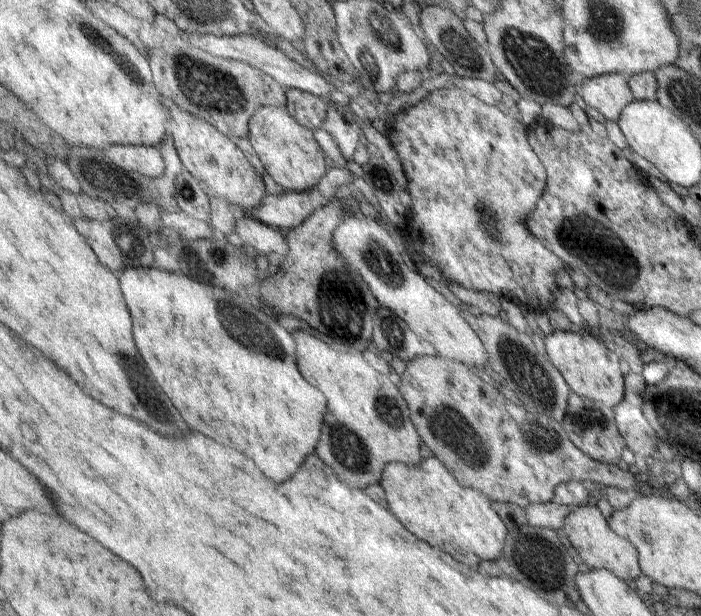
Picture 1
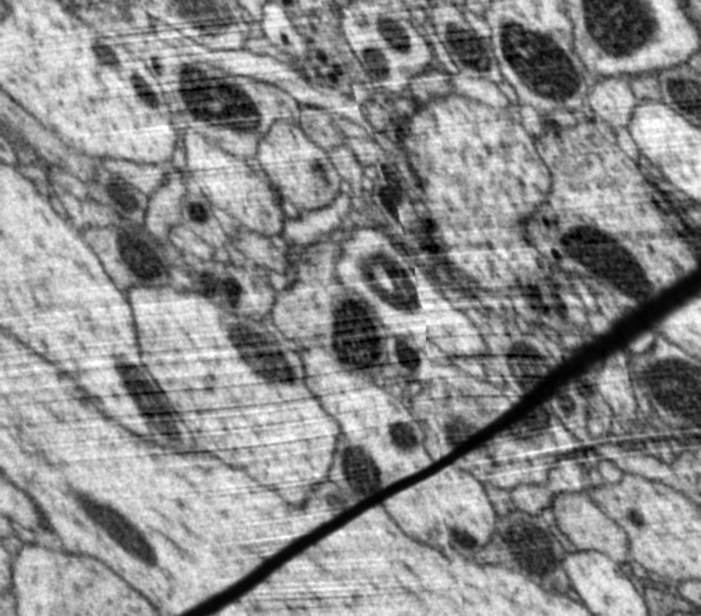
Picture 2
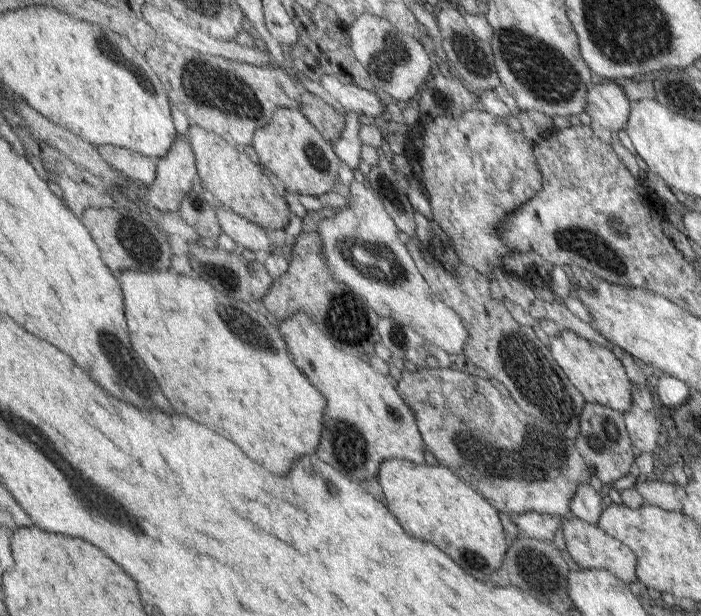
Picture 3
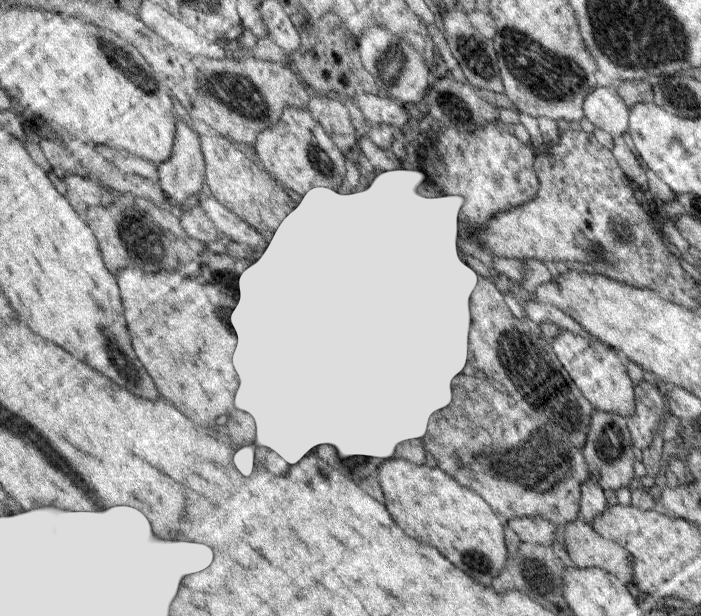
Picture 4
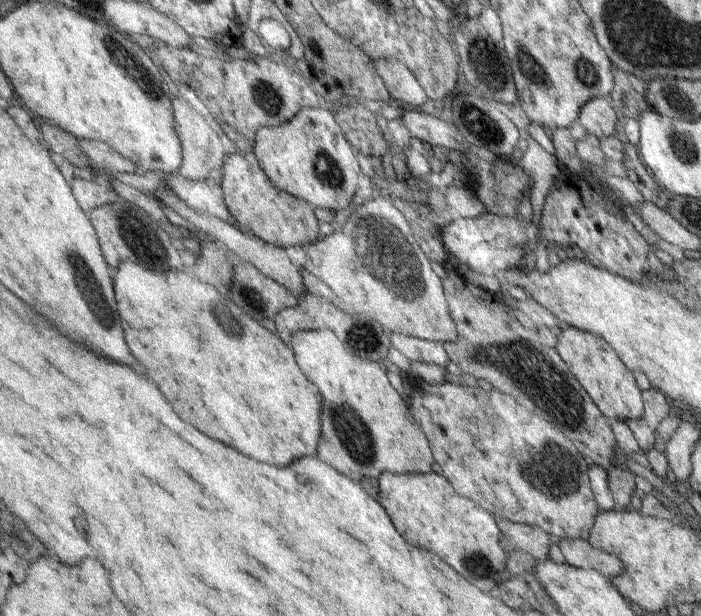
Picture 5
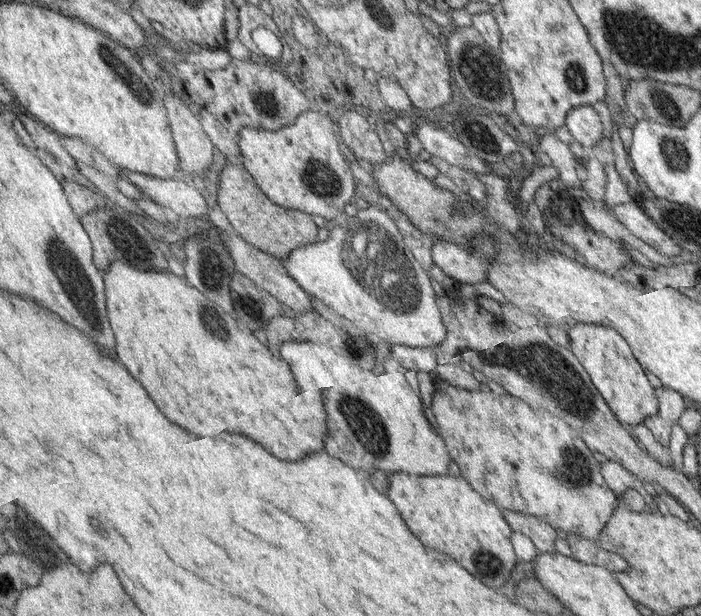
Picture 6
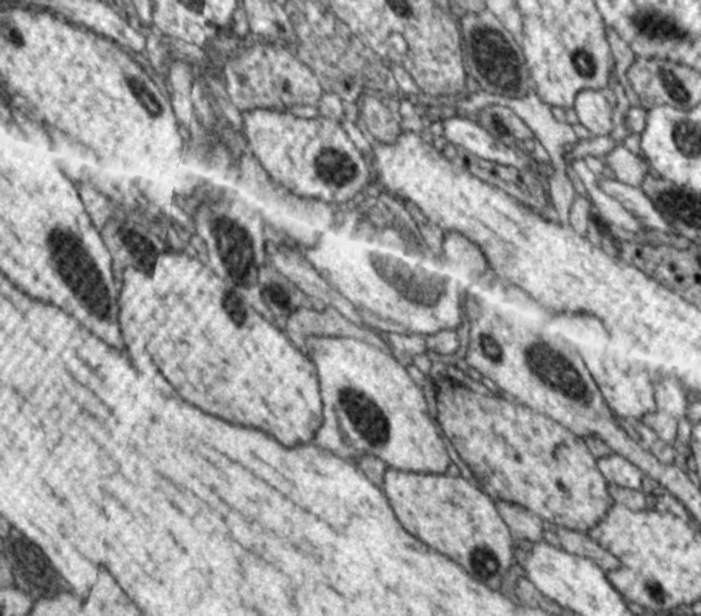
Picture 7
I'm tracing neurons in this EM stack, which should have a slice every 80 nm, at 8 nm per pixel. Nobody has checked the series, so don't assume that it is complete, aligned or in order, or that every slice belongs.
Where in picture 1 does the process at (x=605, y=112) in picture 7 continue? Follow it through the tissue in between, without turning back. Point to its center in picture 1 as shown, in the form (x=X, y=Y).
(x=611, y=94)

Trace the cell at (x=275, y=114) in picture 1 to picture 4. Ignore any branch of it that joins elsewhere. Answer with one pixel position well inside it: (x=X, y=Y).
(x=302, y=155)

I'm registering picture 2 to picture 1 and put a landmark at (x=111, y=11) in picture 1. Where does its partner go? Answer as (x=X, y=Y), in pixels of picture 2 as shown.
(x=115, y=23)

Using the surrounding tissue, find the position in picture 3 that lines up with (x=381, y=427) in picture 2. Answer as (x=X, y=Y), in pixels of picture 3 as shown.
(x=369, y=404)

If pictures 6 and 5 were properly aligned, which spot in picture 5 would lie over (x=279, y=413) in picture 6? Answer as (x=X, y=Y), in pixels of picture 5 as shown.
(x=267, y=417)

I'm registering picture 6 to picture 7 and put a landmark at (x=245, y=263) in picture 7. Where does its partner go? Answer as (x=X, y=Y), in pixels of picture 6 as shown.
(x=225, y=277)

